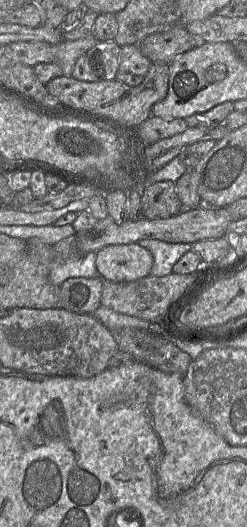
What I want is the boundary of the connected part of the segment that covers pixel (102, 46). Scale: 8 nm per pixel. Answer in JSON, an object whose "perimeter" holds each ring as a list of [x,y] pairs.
{"perimeter":[[[98,41],[87,51],[95,73],[103,80],[113,80],[119,70],[121,47],[114,41]]]}

